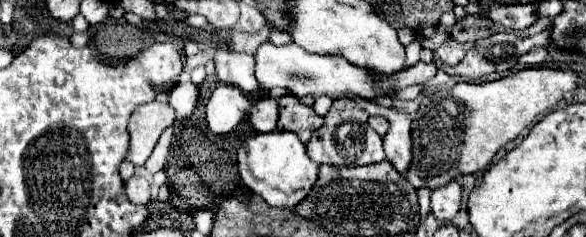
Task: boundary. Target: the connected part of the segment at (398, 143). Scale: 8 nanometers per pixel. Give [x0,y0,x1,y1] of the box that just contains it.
[345,96,413,176]

